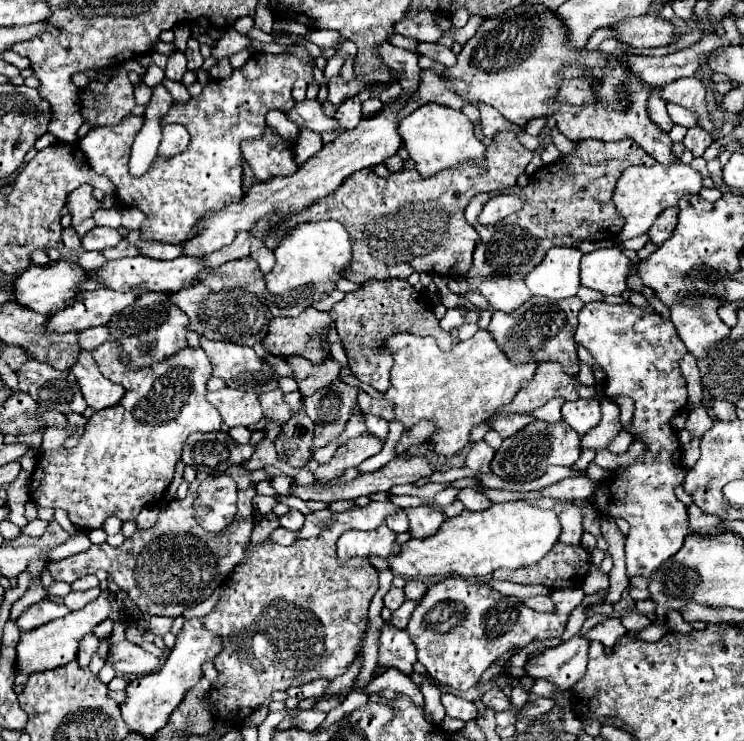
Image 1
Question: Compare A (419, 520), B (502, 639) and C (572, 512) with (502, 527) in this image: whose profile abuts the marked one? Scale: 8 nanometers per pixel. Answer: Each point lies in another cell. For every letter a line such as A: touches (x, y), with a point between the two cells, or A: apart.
A: touches (432, 533)
B: touches (468, 578)
C: touches (559, 523)

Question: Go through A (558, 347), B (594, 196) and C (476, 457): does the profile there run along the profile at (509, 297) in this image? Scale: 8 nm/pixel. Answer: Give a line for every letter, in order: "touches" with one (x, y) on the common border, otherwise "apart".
A: touches (514, 309)
B: touches (509, 276)
C: apart

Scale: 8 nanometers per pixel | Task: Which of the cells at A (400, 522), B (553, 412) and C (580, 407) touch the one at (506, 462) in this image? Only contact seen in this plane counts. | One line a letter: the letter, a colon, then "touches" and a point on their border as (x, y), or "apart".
A: apart
B: touches (547, 421)
C: touches (571, 426)

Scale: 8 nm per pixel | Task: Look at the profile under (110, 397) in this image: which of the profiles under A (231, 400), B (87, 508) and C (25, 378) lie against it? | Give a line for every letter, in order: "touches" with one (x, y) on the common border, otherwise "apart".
A: apart
B: touches (108, 380)
C: touches (79, 387)

